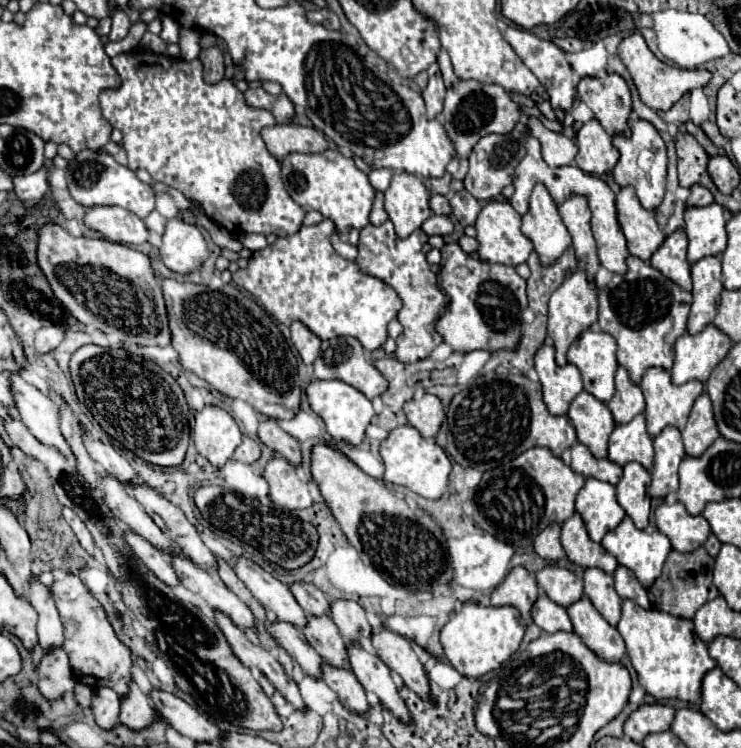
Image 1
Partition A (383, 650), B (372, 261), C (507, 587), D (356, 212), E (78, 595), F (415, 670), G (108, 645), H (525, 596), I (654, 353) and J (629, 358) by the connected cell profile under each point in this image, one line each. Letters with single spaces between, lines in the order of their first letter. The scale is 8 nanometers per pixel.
A F
B
C H
D
E G
I J

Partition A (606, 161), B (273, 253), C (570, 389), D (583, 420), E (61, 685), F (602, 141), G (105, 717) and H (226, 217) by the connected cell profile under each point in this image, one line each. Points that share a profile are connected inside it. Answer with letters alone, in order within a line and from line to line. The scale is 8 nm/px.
A F
B
C
D
E
G
H

